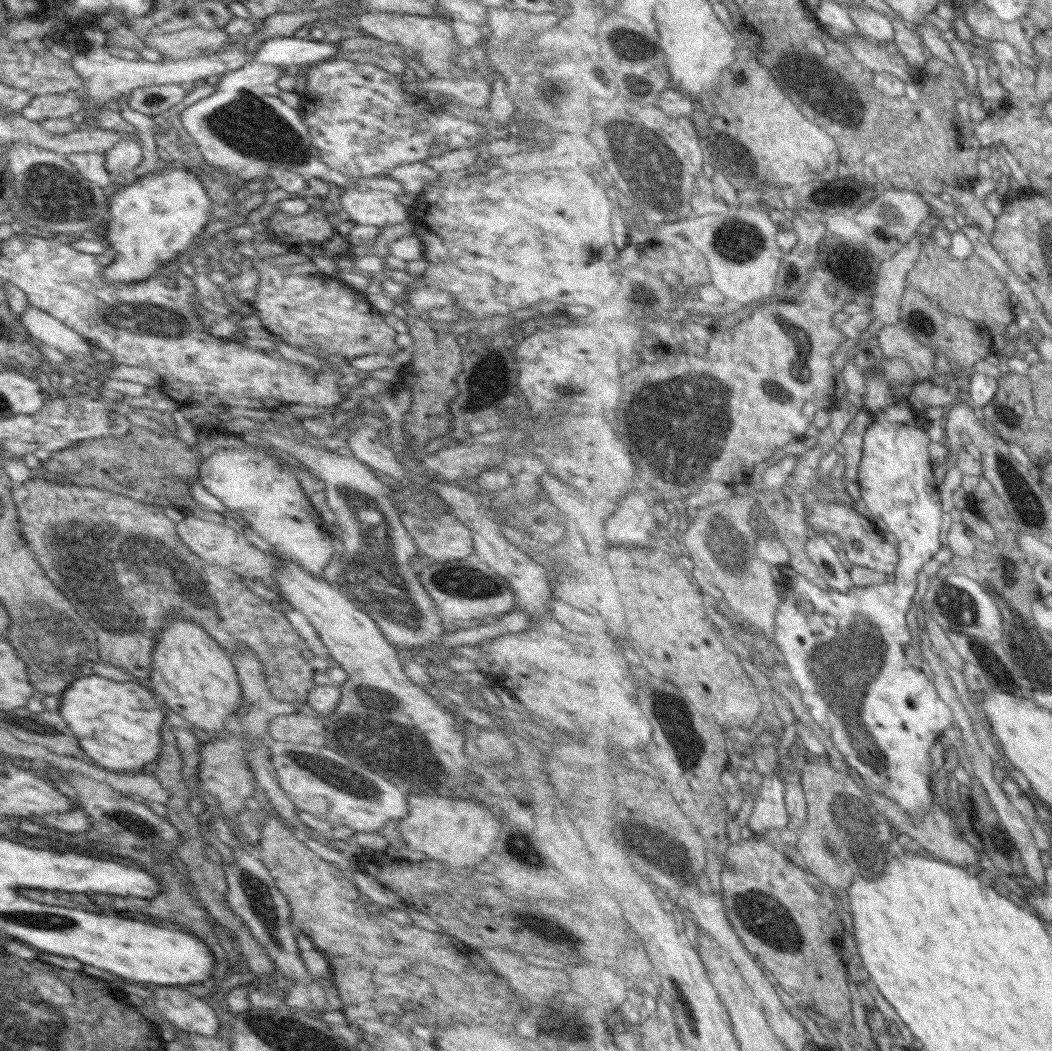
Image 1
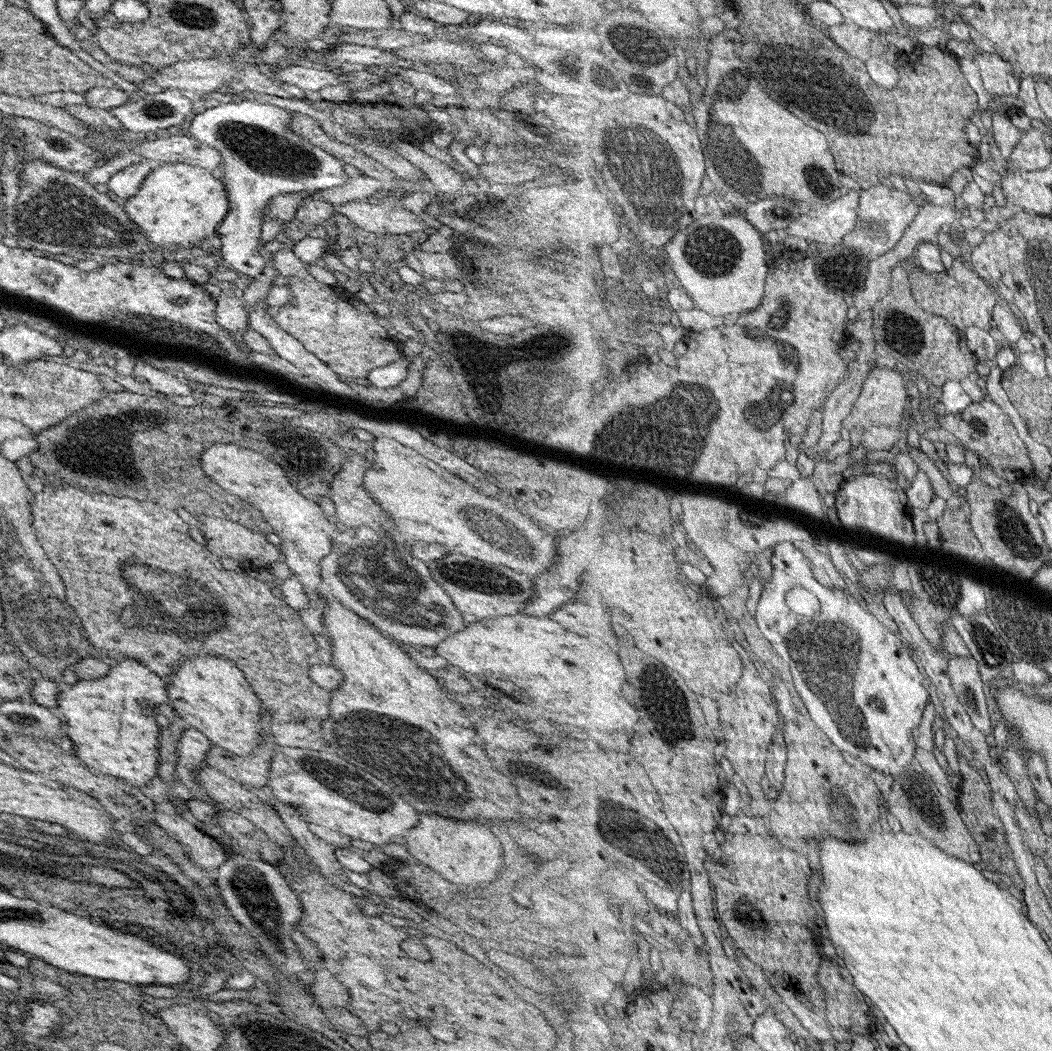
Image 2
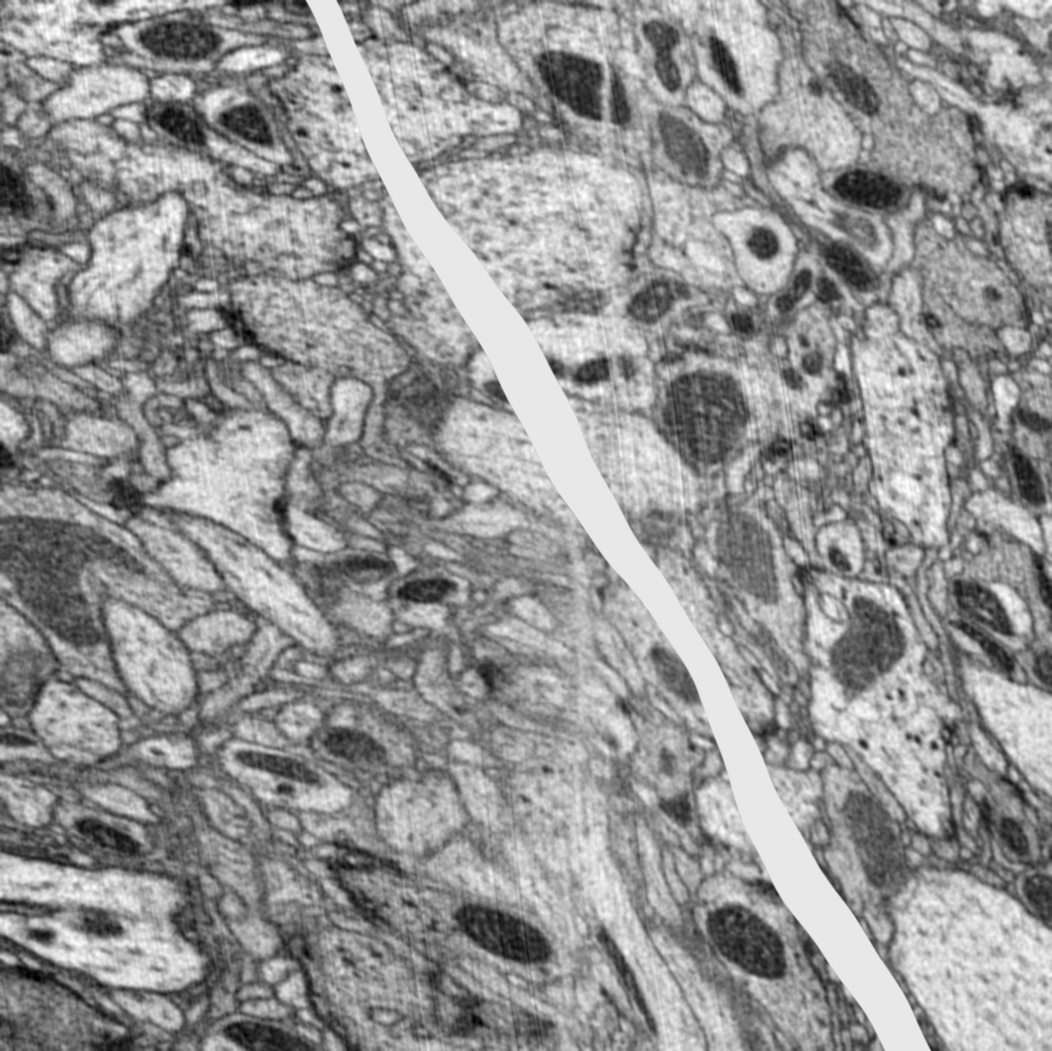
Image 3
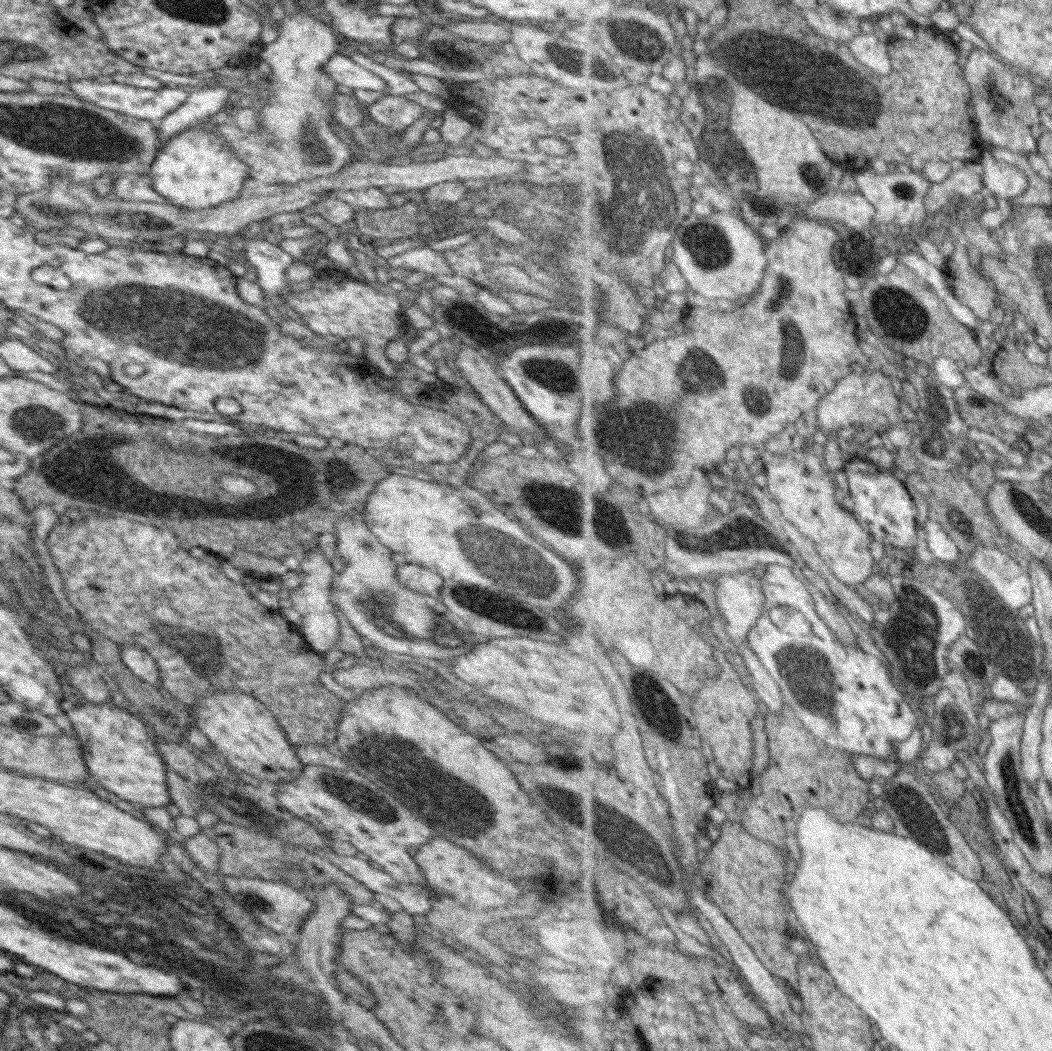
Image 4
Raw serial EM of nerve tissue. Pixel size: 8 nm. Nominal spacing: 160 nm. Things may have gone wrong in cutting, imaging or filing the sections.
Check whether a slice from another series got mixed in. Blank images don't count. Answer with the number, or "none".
none

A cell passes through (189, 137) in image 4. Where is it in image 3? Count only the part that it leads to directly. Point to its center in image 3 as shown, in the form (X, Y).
(133, 252)

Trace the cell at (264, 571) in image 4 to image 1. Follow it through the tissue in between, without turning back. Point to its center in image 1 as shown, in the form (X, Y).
(210, 542)

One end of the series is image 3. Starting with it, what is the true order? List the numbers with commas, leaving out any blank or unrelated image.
3, 1, 2, 4

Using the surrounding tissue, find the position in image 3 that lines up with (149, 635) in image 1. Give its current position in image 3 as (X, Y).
(121, 648)

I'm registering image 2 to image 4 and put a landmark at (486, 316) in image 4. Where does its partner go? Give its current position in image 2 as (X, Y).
(481, 333)

